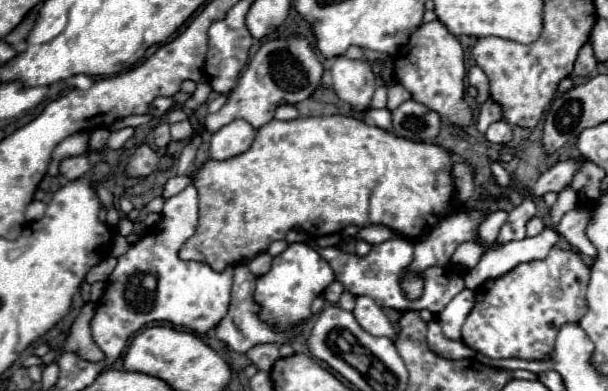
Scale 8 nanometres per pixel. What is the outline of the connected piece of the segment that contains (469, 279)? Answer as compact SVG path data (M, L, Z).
M545 228L541 234L533 238L511 240L505 244L493 242L481 254L479 264L463 274L463 280L469 290L477 290L485 280L499 278L511 272L517 264L531 262L531 260L543 260L557 240L559 240L559 234L551 228Z

